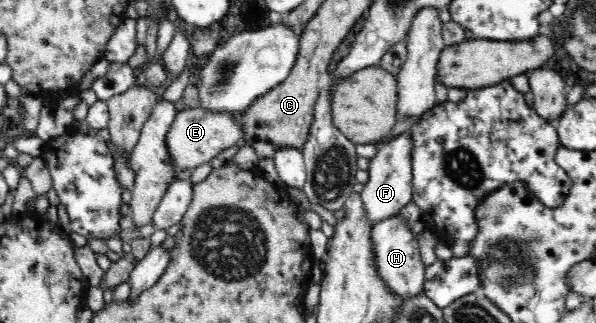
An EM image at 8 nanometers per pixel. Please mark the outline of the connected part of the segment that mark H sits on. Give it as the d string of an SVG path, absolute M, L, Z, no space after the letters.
M394 215L394 217L378 223L376 227L370 229L369 238L375 274L385 283L387 289L392 291L392 294L404 299L423 293L425 268L420 260L417 238L412 235L400 219L399 215Z

